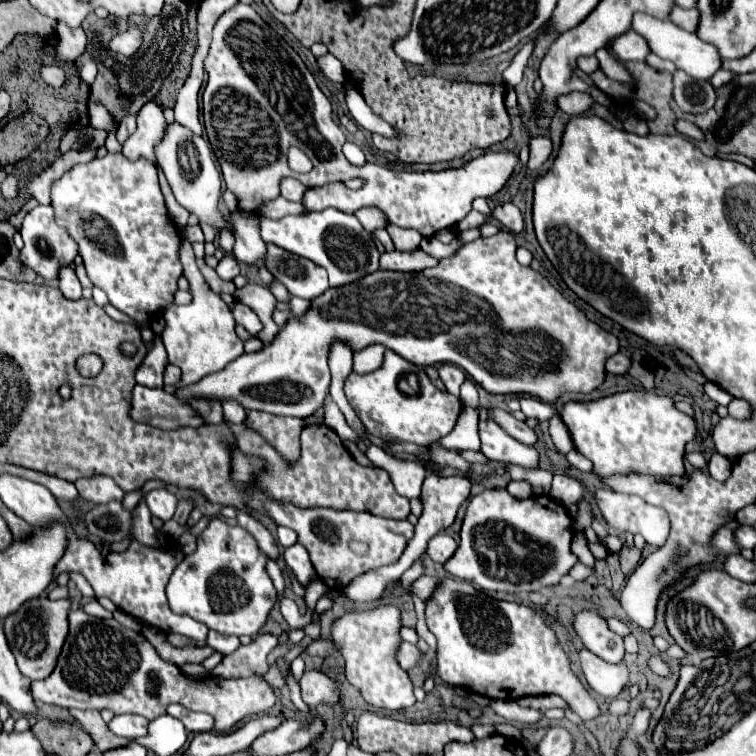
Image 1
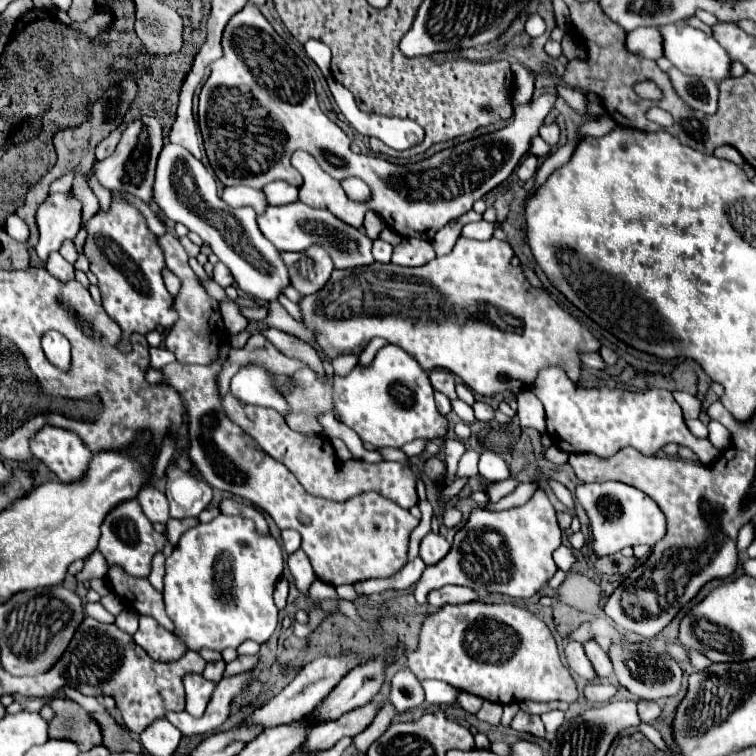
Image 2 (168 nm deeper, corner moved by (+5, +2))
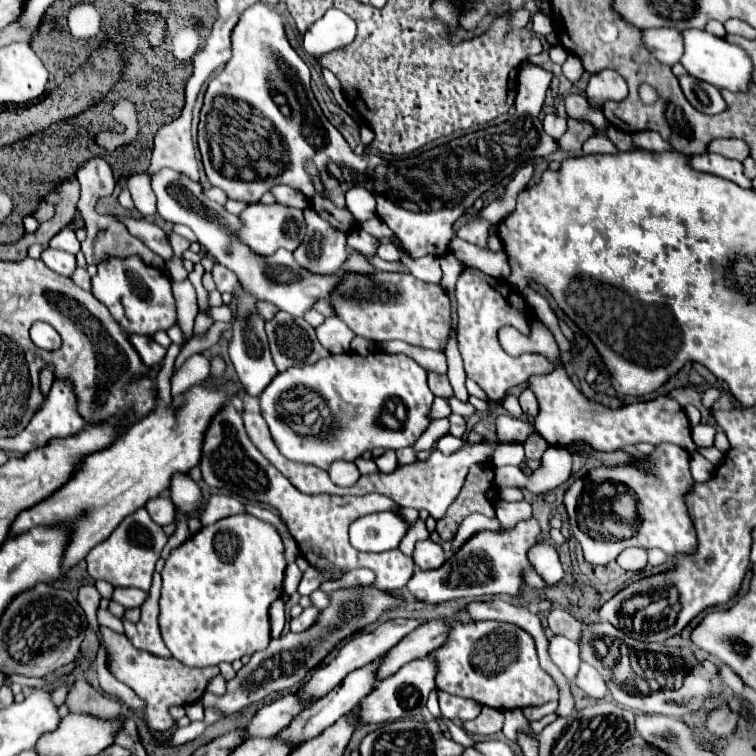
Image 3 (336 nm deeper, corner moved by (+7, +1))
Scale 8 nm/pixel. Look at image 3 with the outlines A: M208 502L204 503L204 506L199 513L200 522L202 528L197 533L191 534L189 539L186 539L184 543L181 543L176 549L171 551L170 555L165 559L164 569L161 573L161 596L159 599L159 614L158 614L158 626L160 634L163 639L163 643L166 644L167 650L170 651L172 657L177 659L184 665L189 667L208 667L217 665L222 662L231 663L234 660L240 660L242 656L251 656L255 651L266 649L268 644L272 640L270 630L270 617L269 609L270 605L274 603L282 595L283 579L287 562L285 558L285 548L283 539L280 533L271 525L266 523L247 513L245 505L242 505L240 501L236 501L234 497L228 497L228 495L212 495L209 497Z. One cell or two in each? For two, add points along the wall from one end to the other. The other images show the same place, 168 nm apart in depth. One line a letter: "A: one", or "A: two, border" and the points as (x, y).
A: two, border (246, 512), (225, 516), (203, 526)

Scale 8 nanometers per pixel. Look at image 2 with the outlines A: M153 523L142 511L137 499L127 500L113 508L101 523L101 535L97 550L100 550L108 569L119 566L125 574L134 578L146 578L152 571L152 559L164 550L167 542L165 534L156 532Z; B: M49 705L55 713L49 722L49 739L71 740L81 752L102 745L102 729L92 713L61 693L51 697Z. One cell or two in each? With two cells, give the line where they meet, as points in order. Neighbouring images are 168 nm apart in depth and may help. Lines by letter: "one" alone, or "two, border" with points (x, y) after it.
A: one
B: one

